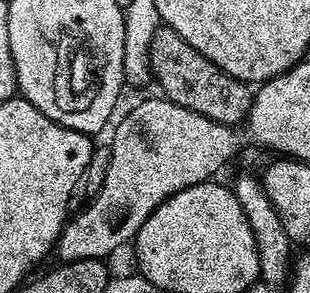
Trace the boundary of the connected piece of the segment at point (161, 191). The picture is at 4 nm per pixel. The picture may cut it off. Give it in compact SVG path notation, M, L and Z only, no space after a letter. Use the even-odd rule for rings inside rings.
M165 98L140 101L116 124L113 125L114 137L108 141L110 165L104 178L104 186L85 205L87 208L79 216L69 217L68 223L58 235L56 252L57 255L62 255L63 261L110 258L121 244L129 245L133 241L134 235L140 230L140 226L144 226L156 206L160 206L169 196L180 190L213 181L217 177L214 175L237 154L238 147L242 144L242 136L237 132L237 127L213 121L204 114L185 109Z

